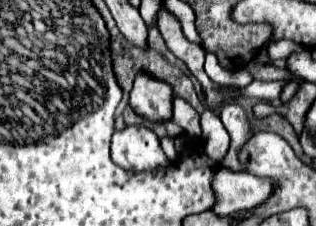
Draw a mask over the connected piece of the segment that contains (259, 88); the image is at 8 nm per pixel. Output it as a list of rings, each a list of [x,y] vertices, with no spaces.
[[[254,80],[244,88],[241,88],[242,97],[254,97],[259,100],[276,100],[282,94],[282,88],[288,84],[288,80],[276,80],[276,82],[260,82]]]

